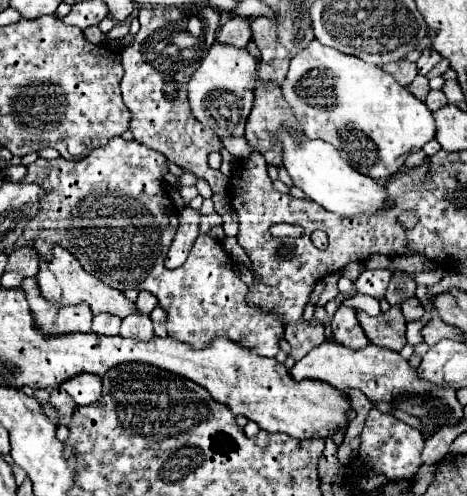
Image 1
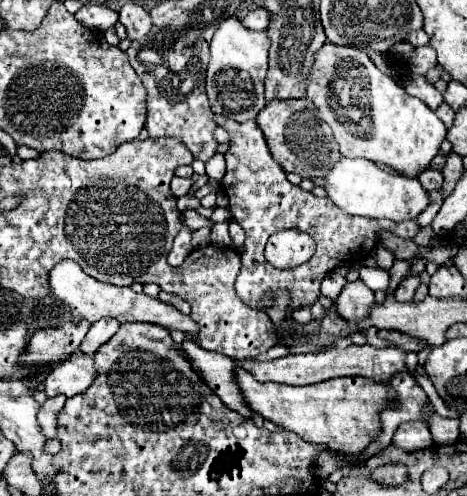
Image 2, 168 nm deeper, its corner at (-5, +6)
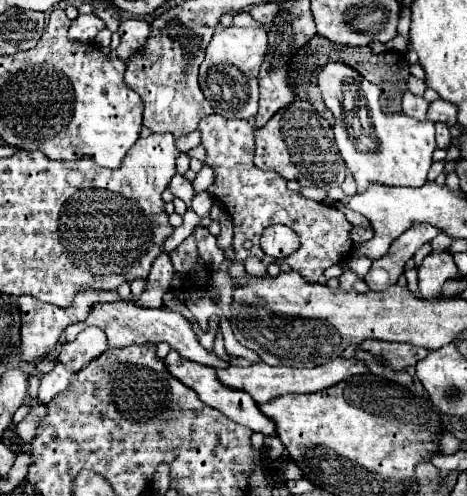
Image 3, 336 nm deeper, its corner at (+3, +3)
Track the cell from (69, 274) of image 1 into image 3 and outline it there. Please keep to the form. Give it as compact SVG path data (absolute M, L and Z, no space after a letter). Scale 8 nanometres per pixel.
M116 301L116 303L98 303L92 307L88 319L84 323L76 323L76 325L70 325L66 331L64 331L64 337L66 341L74 341L78 337L80 331L84 331L86 327L100 327L106 337L108 337L108 347L114 347L114 349L122 349L122 347L128 347L128 345L134 345L134 343L152 343L152 345L158 345L158 343L170 343L170 349L178 351L180 357L188 359L188 361L194 361L194 363L200 363L200 365L206 365L206 367L228 367L230 363L220 359L216 353L212 351L206 351L196 333L192 331L192 325L188 319L184 319L180 313L174 313L174 311L168 311L166 307L162 309L142 309L142 307L136 307L134 303L130 301Z

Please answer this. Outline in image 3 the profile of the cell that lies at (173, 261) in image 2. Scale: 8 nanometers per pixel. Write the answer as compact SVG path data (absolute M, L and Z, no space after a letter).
M162 253L150 269L142 297L132 297L132 303L140 305L144 309L146 307L162 307L162 295L170 289L172 273L174 273L174 267L170 263L170 257L168 257L168 253Z

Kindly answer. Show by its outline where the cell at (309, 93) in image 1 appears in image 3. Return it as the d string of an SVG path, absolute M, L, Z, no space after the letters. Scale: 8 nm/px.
M344 63L326 65L318 73L318 87L326 107L334 113L336 143L348 171L356 179L358 193L374 183L392 187L420 187L426 183L436 149L430 121L416 121L404 113L384 113L380 89Z

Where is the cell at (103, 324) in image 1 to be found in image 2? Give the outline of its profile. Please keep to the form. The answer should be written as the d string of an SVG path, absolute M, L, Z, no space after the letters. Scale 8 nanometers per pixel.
M104 318L104 320L100 320L100 322L94 322L94 324L90 326L84 342L80 344L80 350L82 350L84 354L90 354L90 356L96 354L96 350L116 334L118 326L120 326L120 322L116 322L114 318Z

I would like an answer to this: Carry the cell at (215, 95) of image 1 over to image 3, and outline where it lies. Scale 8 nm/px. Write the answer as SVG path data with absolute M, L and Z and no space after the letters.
M228 27L216 33L200 65L200 89L218 115L226 119L252 119L258 111L258 71L268 49L268 35L262 27Z

